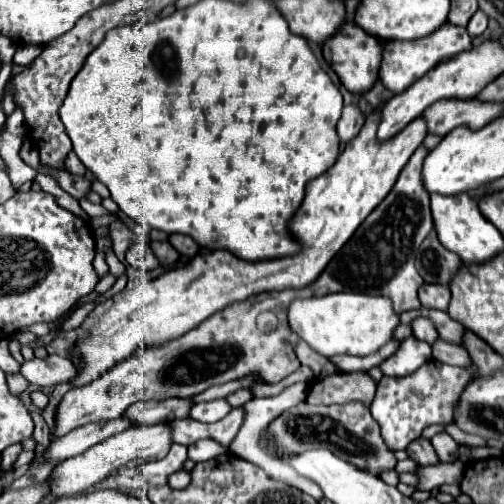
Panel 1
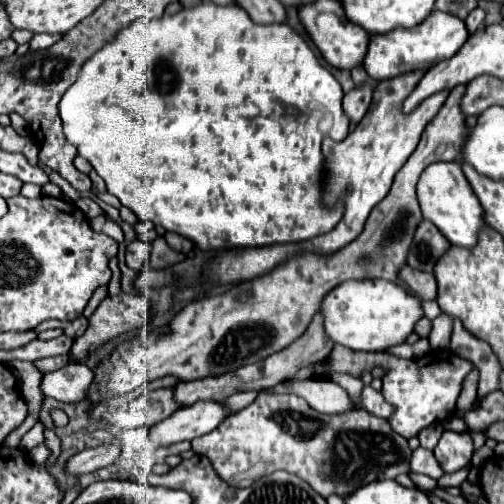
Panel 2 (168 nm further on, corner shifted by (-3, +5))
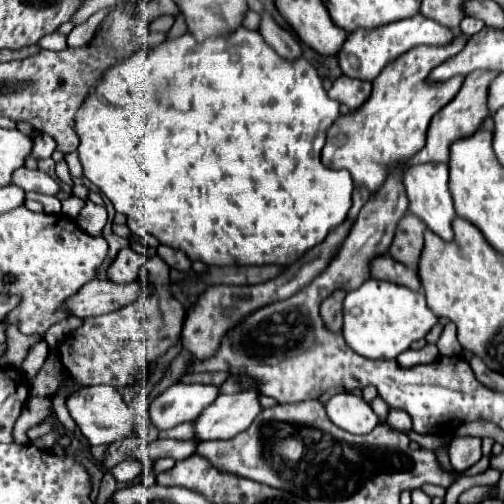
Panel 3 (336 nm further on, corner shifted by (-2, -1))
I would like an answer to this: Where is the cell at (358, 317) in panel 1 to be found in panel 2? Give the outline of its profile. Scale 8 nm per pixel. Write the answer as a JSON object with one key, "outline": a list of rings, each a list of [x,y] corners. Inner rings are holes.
{"outline":[[[347,280],[321,300],[319,312],[323,314],[323,328],[329,340],[357,352],[385,350],[403,344],[413,332],[415,322],[423,316],[421,302],[387,280]]]}

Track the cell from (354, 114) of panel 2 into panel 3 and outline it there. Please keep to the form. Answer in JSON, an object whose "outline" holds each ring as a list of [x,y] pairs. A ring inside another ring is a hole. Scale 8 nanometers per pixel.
{"outline":[[[342,74],[340,78],[334,80],[332,88],[328,90],[328,96],[332,100],[346,104],[350,110],[356,110],[358,106],[362,106],[368,100],[370,90],[372,90],[370,82],[360,82],[356,78],[348,78]]]}

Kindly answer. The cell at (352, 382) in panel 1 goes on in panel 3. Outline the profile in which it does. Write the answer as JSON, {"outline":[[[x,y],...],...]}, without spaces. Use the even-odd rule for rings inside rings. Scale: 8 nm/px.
{"outline":[[[390,410],[388,426],[392,426],[398,432],[410,432],[412,430],[412,420],[404,410]]]}

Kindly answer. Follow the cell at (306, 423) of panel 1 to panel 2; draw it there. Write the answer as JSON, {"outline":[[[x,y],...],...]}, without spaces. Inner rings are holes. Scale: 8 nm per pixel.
{"outline":[[[261,392],[247,408],[225,418],[223,424],[213,432],[195,438],[193,450],[197,454],[209,456],[217,474],[235,488],[247,488],[261,476],[267,476],[275,470],[287,470],[313,484],[313,490],[319,492],[323,498],[333,492],[345,496],[347,492],[369,484],[371,480],[385,480],[407,474],[411,458],[411,448],[407,440],[393,432],[385,418],[377,418],[361,408],[353,408],[343,414],[321,414],[299,396],[275,396],[267,392]]]}

